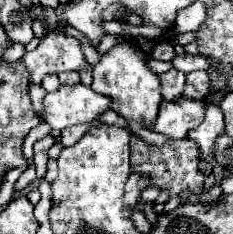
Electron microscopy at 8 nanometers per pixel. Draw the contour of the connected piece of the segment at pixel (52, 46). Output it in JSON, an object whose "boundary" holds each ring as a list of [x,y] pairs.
{"boundary":[[[49,30],[33,52],[25,52],[23,62],[27,66],[31,84],[41,84],[43,78],[51,74],[71,70],[81,72],[91,68],[83,56],[81,42],[73,36],[65,36],[59,30]]]}

